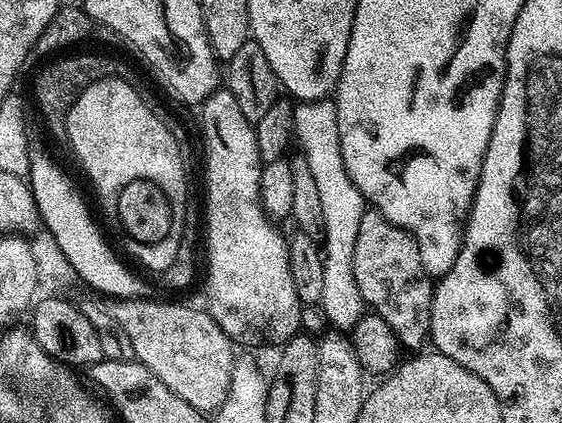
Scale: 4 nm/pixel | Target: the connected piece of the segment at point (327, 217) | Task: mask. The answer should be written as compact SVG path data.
M333 98L312 99L302 101L294 107L294 130L292 132L296 143L299 143L301 154L306 156L309 167L312 169L312 178L316 181L318 192L320 192L320 201L324 209L324 229L322 235L326 239L324 243L324 281L343 284L354 281L354 262L352 253L356 253L356 233L360 233L360 217L368 210L368 204L362 198L360 189L348 175L348 169L344 167L344 157L340 149L340 129L338 128L338 110L334 104Z

